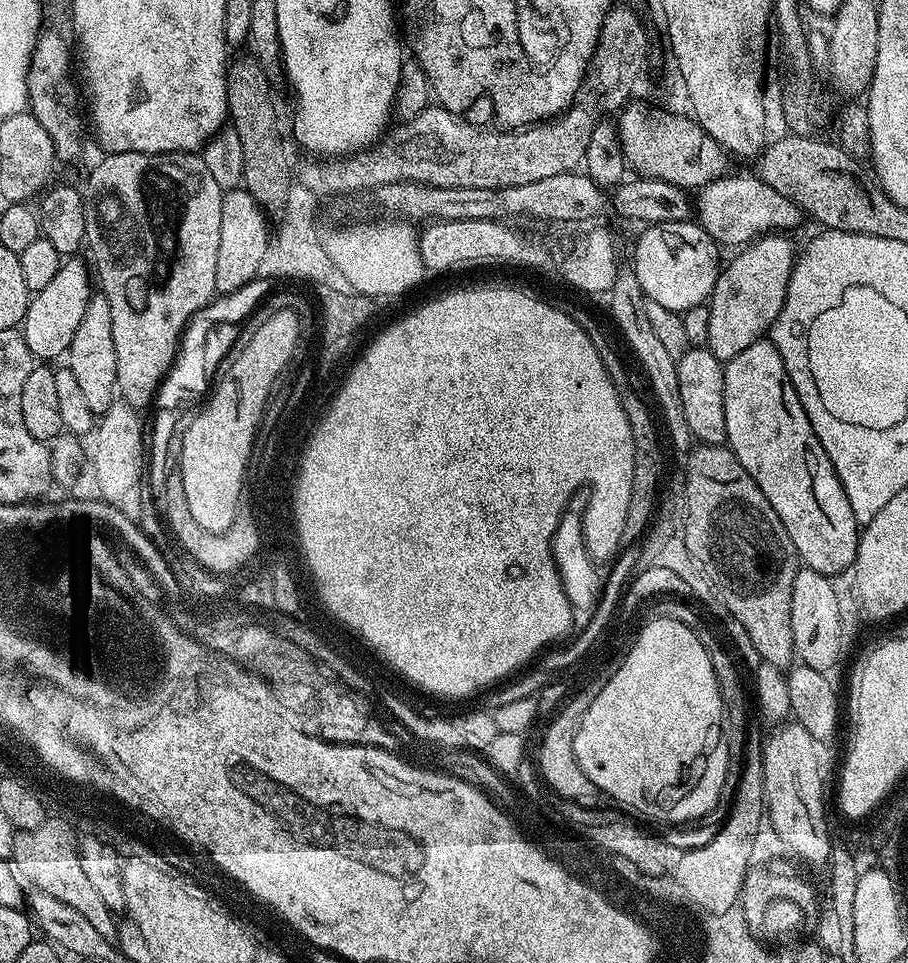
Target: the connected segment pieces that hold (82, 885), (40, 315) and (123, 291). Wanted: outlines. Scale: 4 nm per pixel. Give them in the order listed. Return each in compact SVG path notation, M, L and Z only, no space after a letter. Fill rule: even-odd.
M49 819L45 828L17 831L13 838L13 850L10 857L19 875L37 892L45 892L66 906L74 906L94 925L94 930L102 938L115 941L117 917L102 902L102 897L94 890L82 868L81 851L78 849L78 836L71 825L59 819Z
M80 258L65 259L58 274L54 274L54 279L29 299L22 331L26 338L26 346L30 346L33 357L40 359L41 356L44 359L41 361L52 362L48 360L54 359L55 356L63 357L67 353L74 338L74 330L78 330L82 314L86 314L88 301L94 295L94 284L90 279L89 265L85 261L84 264Z
M114 152L101 155L101 160L92 168L88 176L88 185L83 185L84 209L86 210L86 234L84 243L86 252L92 255L91 267L98 281L99 291L110 302L110 322L114 338L114 354L116 355L116 390L119 399L130 407L144 410L156 398L156 392L166 373L176 362L176 354L180 347L180 338L184 327L194 313L202 310L217 295L214 270L217 268L217 253L221 237L222 200L225 190L214 182L203 155L194 152Z

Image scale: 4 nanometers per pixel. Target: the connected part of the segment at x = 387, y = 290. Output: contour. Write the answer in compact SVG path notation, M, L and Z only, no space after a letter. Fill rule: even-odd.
M388 219L392 220L380 220L377 224L352 222L347 231L329 234L328 252L335 257L336 264L347 272L357 288L364 289L364 293L373 298L400 296L426 276L417 229L412 229L415 227L403 219Z

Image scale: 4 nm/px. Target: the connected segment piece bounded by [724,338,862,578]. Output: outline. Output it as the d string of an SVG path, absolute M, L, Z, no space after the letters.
M761 338L754 341L750 346L746 346L746 350L742 350L742 354L738 354L733 360L727 361L724 364L724 401L726 402L726 434L728 435L726 444L732 449L733 454L737 456L738 460L742 462L742 466L749 471L754 482L758 482L758 486L761 487L767 501L770 502L775 513L781 518L787 534L790 534L791 541L797 547L797 554L801 558L803 567L814 570L818 574L829 578L836 578L839 572L844 572L847 568L849 571L856 563L856 551L858 550L858 542L860 541L862 531L861 525L857 524L854 518L854 510L850 506L850 498L846 498L846 490L842 486L842 482L838 478L838 474L834 470L826 450L822 450L822 442L818 442L818 438L810 426L810 418L806 418L806 410L802 406L802 402L798 398L790 378L786 374L786 366L782 362L782 354L778 354L778 350L772 344L771 339Z

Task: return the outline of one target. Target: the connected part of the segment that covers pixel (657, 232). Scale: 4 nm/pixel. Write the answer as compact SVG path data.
M691 219L682 222L649 224L643 231L644 233L636 240L636 257L631 257L630 263L636 270L638 282L641 283L645 297L660 303L661 306L666 306L666 310L674 310L681 314L690 306L705 303L711 297L716 285L716 277L720 275L722 267L721 249L716 239L705 228L700 227L699 223Z

